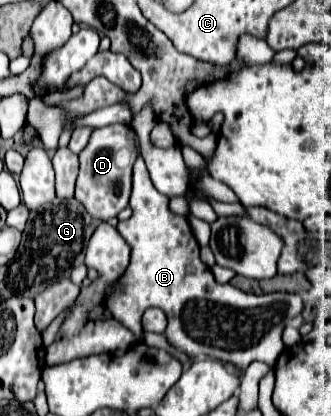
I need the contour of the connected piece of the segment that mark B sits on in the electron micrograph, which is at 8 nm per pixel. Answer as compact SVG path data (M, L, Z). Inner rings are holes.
M143 158L133 168L129 206L133 214L129 220L119 222L117 230L133 254L127 274L109 290L107 308L113 318L135 334L136 342L143 342L141 316L147 308L157 306L169 320L169 344L189 358L215 358L239 370L255 360L273 366L283 352L281 332L285 324L303 310L301 296L285 292L247 294L231 284L219 284L199 260L199 244L187 218L169 212L169 198L153 186Z

